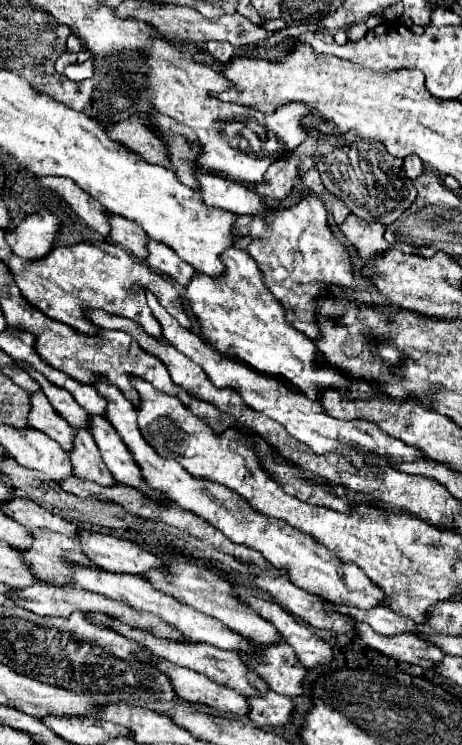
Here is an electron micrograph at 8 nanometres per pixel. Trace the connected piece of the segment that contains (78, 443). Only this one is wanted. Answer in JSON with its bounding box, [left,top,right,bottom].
[70,429,116,487]

